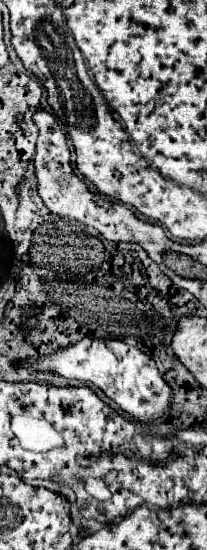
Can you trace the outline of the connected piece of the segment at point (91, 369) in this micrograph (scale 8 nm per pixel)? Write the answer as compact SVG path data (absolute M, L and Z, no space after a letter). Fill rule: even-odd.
M84 337L82 341L62 347L50 355L42 355L30 361L24 361L28 367L36 371L56 373L70 381L88 381L94 383L106 397L110 397L122 411L140 419L142 423L162 415L170 407L172 389L162 379L156 363L136 347L130 347L116 339L92 339Z

